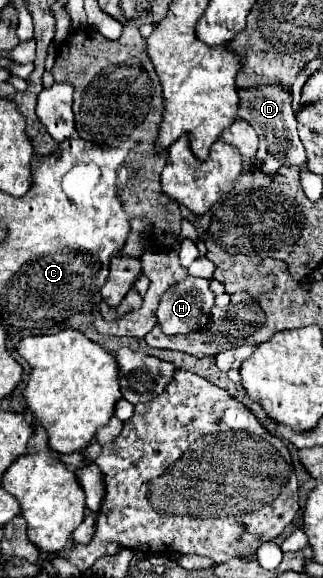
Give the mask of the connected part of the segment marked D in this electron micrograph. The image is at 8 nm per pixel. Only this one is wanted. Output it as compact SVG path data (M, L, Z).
M255 86L255 88L237 88L239 110L237 118L249 122L259 134L259 150L257 160L261 162L259 170L263 174L277 172L281 164L297 164L305 166L305 150L301 148L301 140L297 134L297 120L291 108L293 94L279 86Z

